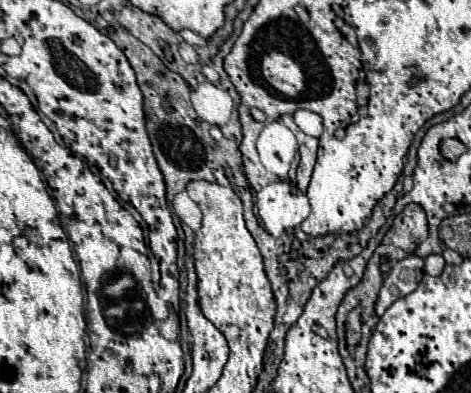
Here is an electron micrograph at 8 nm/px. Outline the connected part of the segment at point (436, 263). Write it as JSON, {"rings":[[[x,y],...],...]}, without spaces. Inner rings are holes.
{"rings":[[[430,254],[426,258],[426,274],[430,274],[430,276],[440,276],[444,266],[446,266],[446,262],[440,254]]]}

